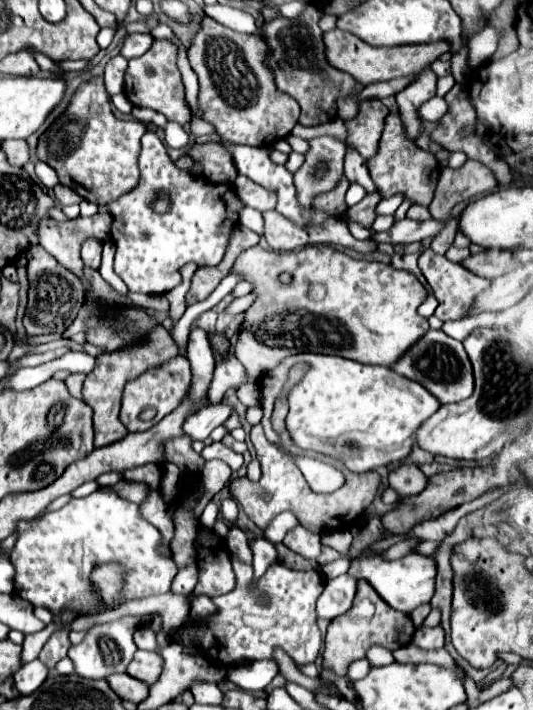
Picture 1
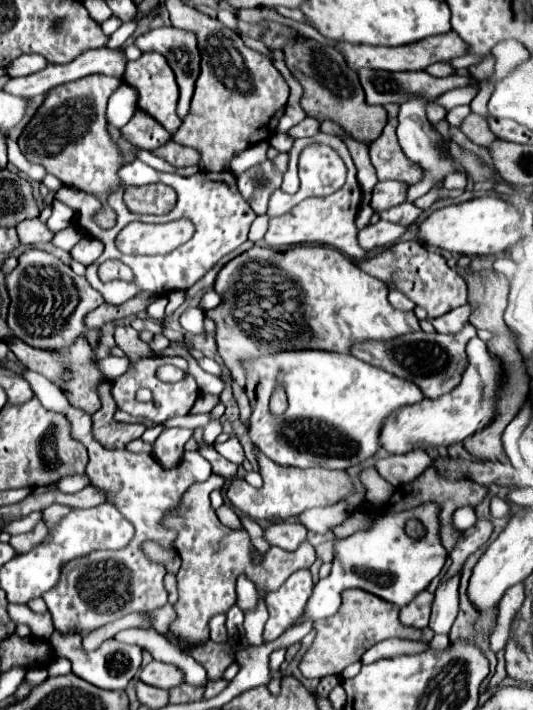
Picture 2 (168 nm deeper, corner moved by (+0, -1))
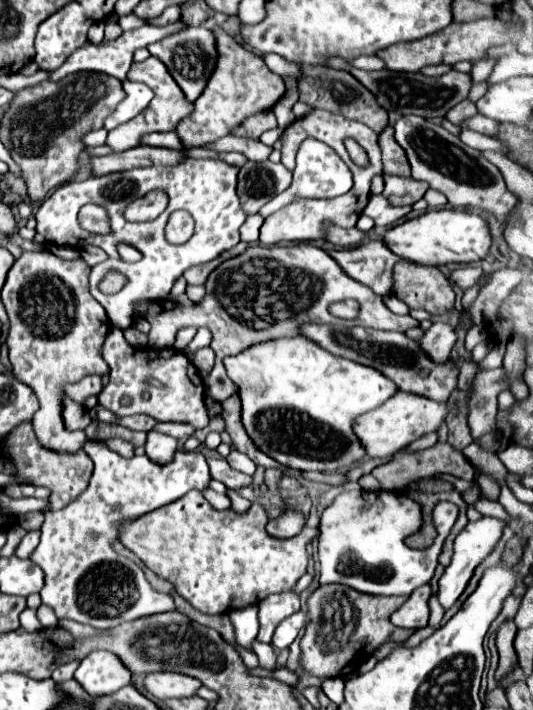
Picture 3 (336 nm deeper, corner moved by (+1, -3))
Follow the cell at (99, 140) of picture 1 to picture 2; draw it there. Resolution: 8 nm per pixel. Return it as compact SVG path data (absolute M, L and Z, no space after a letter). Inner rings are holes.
M89 74L81 80L51 88L17 140L25 158L41 164L63 184L91 192L105 202L109 190L119 184L117 172L121 168L121 154L109 138L105 124L107 100L119 84L121 80L113 76Z

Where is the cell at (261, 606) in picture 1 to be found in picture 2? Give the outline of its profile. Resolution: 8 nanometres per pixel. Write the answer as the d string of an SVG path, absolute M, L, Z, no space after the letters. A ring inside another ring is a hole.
M297 570L287 578L287 582L265 596L269 610L269 620L265 624L265 642L271 636L281 636L301 614L311 596L313 580L309 570Z

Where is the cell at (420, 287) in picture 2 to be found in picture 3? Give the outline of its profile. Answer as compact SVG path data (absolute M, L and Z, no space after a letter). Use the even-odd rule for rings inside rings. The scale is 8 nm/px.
M366 242L354 250L332 250L330 256L350 278L370 286L378 296L392 292L394 264L400 258L384 242Z

